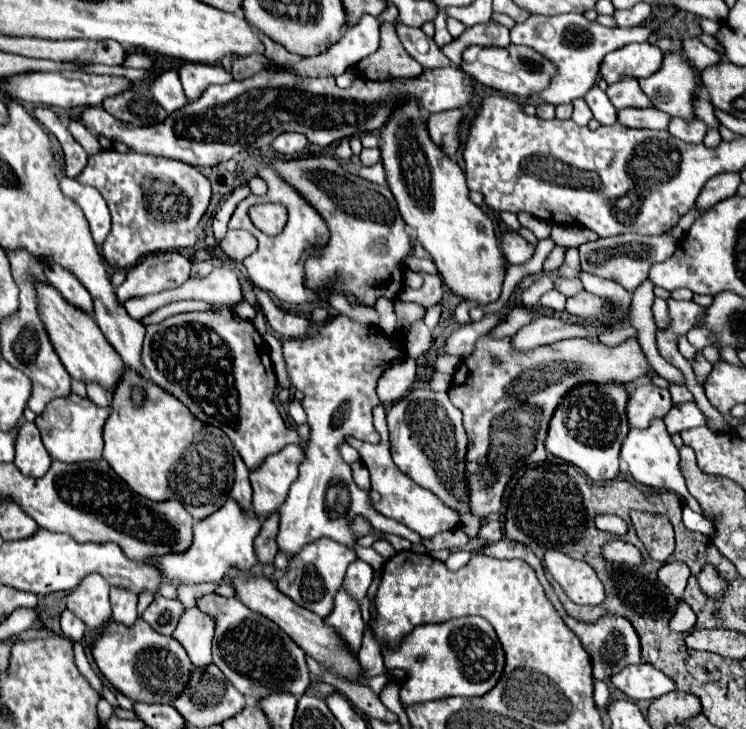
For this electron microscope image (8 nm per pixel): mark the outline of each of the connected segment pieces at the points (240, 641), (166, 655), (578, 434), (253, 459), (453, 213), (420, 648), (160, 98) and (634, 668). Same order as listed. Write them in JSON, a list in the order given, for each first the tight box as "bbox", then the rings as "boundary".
[{"bbox":[196,593,312,701],"boundary":[[[212,593],[200,597],[196,605],[216,621],[212,663],[220,667],[226,679],[242,695],[260,701],[272,693],[292,693],[294,697],[302,697],[306,693],[312,681],[306,655],[280,627],[264,627],[264,617],[250,611],[238,597],[228,599]]]},{"bbox":[92,619,192,703],"boundary":[[[136,619],[132,627],[110,621],[94,643],[92,657],[116,691],[140,703],[170,703],[188,685],[192,669],[184,647],[172,637],[160,635],[142,619]]]},{"bbox":[546,385,628,483],"boundary":[[[584,385],[580,389],[574,389],[562,401],[550,421],[546,451],[564,461],[566,465],[582,469],[596,483],[618,477],[620,447],[628,435],[628,419],[624,417],[626,401],[628,393],[622,385]]]},{"bbox":[142,309,306,469],"boundary":[[[224,309],[216,313],[180,313],[164,319],[158,325],[148,325],[142,361],[148,377],[158,387],[182,401],[188,407],[188,411],[202,423],[222,429],[250,469],[260,465],[260,461],[264,461],[268,453],[276,453],[276,449],[284,445],[306,445],[304,441],[300,441],[296,429],[288,429],[284,425],[274,405],[278,381],[262,335],[250,321],[238,317],[234,311]]]},{"bbox":[380,105,506,305],"boundary":[[[402,105],[380,131],[388,185],[406,225],[416,229],[418,243],[436,263],[444,287],[474,305],[494,303],[502,293],[506,261],[498,249],[492,221],[468,199],[464,171],[432,145],[428,129],[424,129],[426,117],[416,105]]]},{"bbox":[384,617,504,705],"boundary":[[[460,617],[438,625],[418,625],[400,649],[384,649],[384,663],[390,669],[406,671],[408,679],[400,691],[404,705],[442,699],[450,695],[482,697],[500,679],[504,651],[494,627],[482,617]]]},{"bbox":[148,71,188,111],"boundary":[[[164,71],[160,75],[156,75],[150,85],[148,91],[152,93],[152,97],[168,111],[176,111],[180,107],[184,107],[188,103],[188,99],[184,97],[182,89],[180,89],[180,79],[178,79],[178,71]]]},{"bbox":[610,663,676,701],"boundary":[[[648,663],[628,665],[610,681],[632,701],[652,701],[676,689],[676,683],[668,675]]]}]

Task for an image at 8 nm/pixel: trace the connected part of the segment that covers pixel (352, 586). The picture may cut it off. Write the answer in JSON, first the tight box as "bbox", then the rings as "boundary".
{"bbox":[344,559,372,601],"boundary":[[[356,559],[348,565],[344,587],[348,589],[348,593],[352,593],[352,597],[356,597],[356,601],[364,599],[370,587],[370,581],[372,581],[372,567],[368,563],[364,563],[362,559]]]}

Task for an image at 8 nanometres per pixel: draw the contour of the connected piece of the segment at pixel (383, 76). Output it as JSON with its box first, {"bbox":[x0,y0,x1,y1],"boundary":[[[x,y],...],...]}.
{"bbox":[358,23,420,81],"boundary":[[[392,23],[380,27],[380,47],[374,55],[368,55],[358,63],[362,77],[386,81],[392,77],[414,77],[420,73],[420,65],[402,47]]]}

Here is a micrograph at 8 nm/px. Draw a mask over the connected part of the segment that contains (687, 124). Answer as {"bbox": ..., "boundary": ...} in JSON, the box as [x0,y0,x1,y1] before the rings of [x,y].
{"bbox":[668,117,708,143],"boundary":[[[672,117],[670,123],[668,123],[668,131],[682,139],[682,141],[688,141],[688,143],[702,143],[708,127],[706,123],[702,123],[698,117],[694,117],[692,121],[684,121],[680,117]]]}

